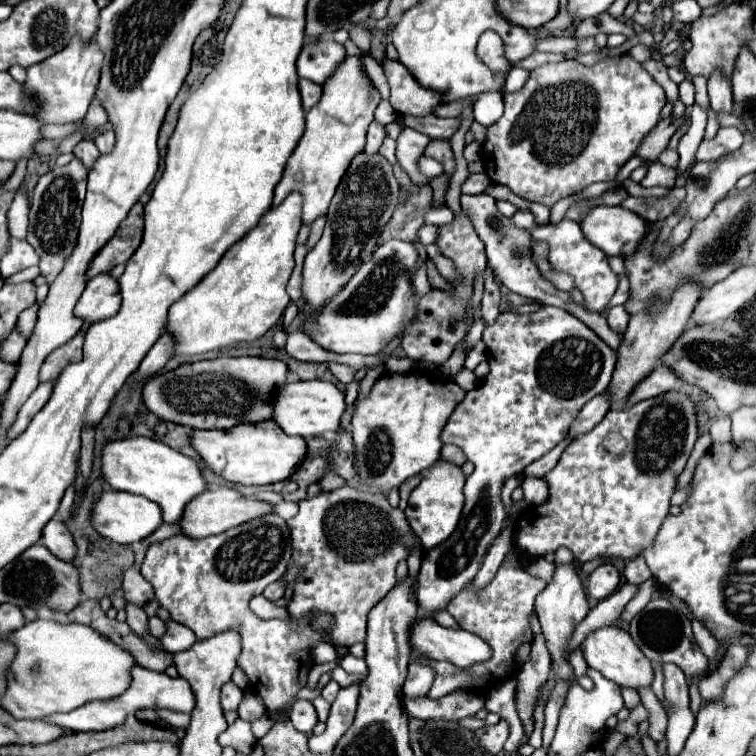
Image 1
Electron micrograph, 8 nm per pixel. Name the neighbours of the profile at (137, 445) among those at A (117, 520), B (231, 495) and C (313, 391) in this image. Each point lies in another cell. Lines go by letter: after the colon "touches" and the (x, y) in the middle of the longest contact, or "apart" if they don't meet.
A: touches (140, 495)
B: touches (188, 503)
C: apart

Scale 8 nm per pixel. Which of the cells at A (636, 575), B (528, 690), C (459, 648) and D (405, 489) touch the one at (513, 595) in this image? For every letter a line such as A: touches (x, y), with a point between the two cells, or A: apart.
A: apart
B: touches (529, 655)
C: touches (483, 641)
D: apart

